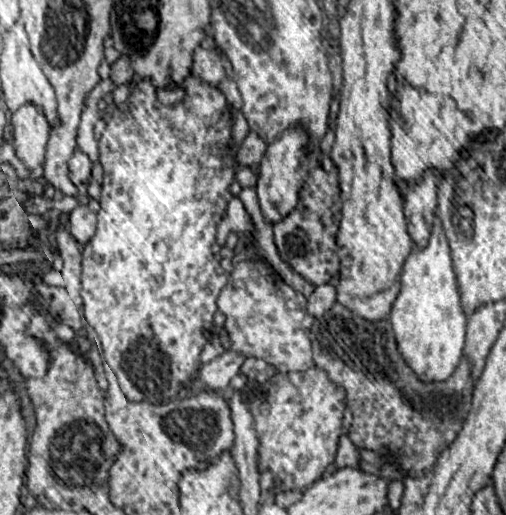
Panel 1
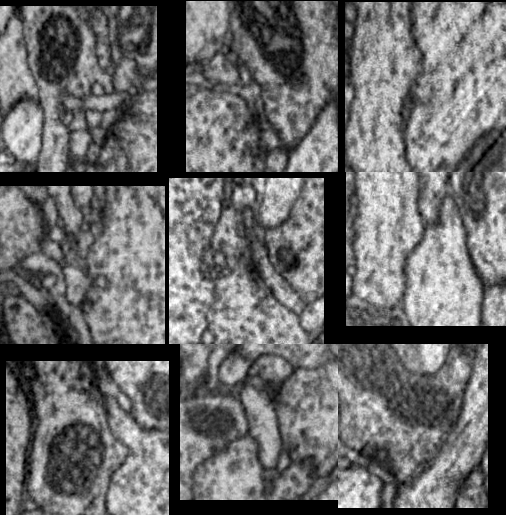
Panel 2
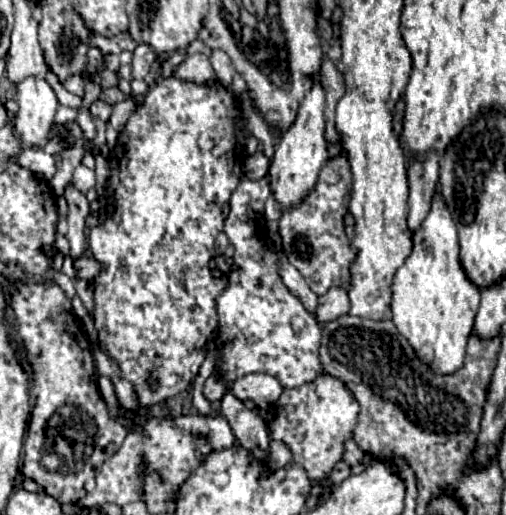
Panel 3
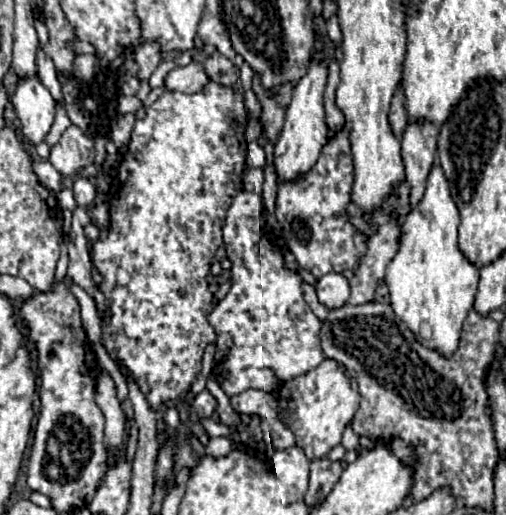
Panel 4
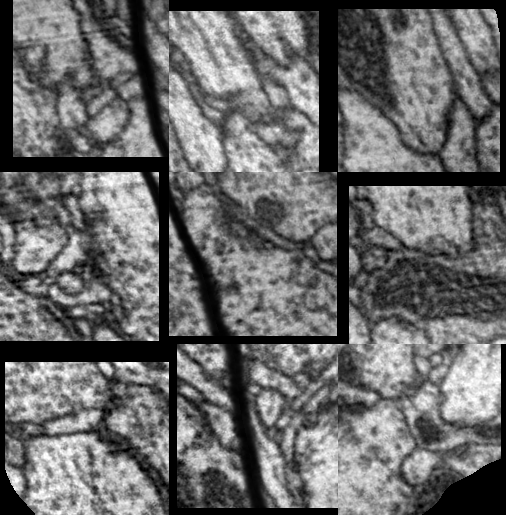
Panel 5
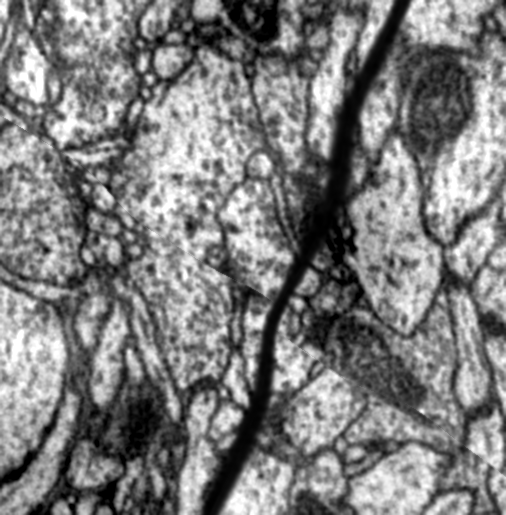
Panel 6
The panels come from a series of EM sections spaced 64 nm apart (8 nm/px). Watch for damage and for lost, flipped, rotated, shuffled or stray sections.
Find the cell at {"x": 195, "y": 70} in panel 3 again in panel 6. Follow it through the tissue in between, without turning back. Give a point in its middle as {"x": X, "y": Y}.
{"x": 169, "y": 62}

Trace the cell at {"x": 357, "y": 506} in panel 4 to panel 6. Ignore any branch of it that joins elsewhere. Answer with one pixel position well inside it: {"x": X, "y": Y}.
{"x": 391, "y": 495}

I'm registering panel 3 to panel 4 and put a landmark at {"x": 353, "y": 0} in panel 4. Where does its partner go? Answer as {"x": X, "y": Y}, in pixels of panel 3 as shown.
{"x": 354, "y": 12}

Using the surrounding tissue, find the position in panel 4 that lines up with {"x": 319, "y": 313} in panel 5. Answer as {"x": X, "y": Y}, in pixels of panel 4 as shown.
{"x": 285, "y": 340}

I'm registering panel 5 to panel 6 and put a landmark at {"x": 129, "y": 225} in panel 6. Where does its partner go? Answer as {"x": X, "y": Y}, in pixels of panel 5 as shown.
{"x": 108, "y": 296}

